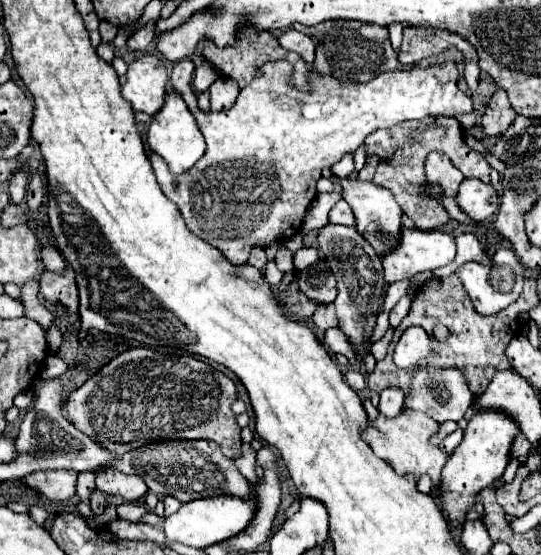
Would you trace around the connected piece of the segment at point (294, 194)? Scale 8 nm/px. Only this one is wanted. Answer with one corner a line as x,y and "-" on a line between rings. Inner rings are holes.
178,61
172,67
170,83
182,95
190,113
194,115
200,133
204,135
208,145
206,153
190,171
182,175
170,173
166,161
162,161
162,157
158,157
156,153
148,153
148,159
154,167
156,179
164,195
178,205
186,227
206,243
220,249
226,255
226,259
234,265
246,263
254,247
268,247
280,237
282,241
286,241
292,235
296,235
300,231
308,205
316,197
316,181
322,177
322,169
332,167
336,161
342,159
344,153
354,153
370,133
386,129
400,121
426,119
438,115
454,117
460,113
474,111
472,99
456,85
460,73
454,61
446,61
434,67
412,67
406,71
380,73
370,83
348,85
338,85
334,77
320,77
316,73
310,73
310,93
302,93
288,83
294,71
290,63
270,61
262,67
260,75
240,91
236,103
230,109
208,113
200,111
198,107
198,97
192,89
192,71
192,61

